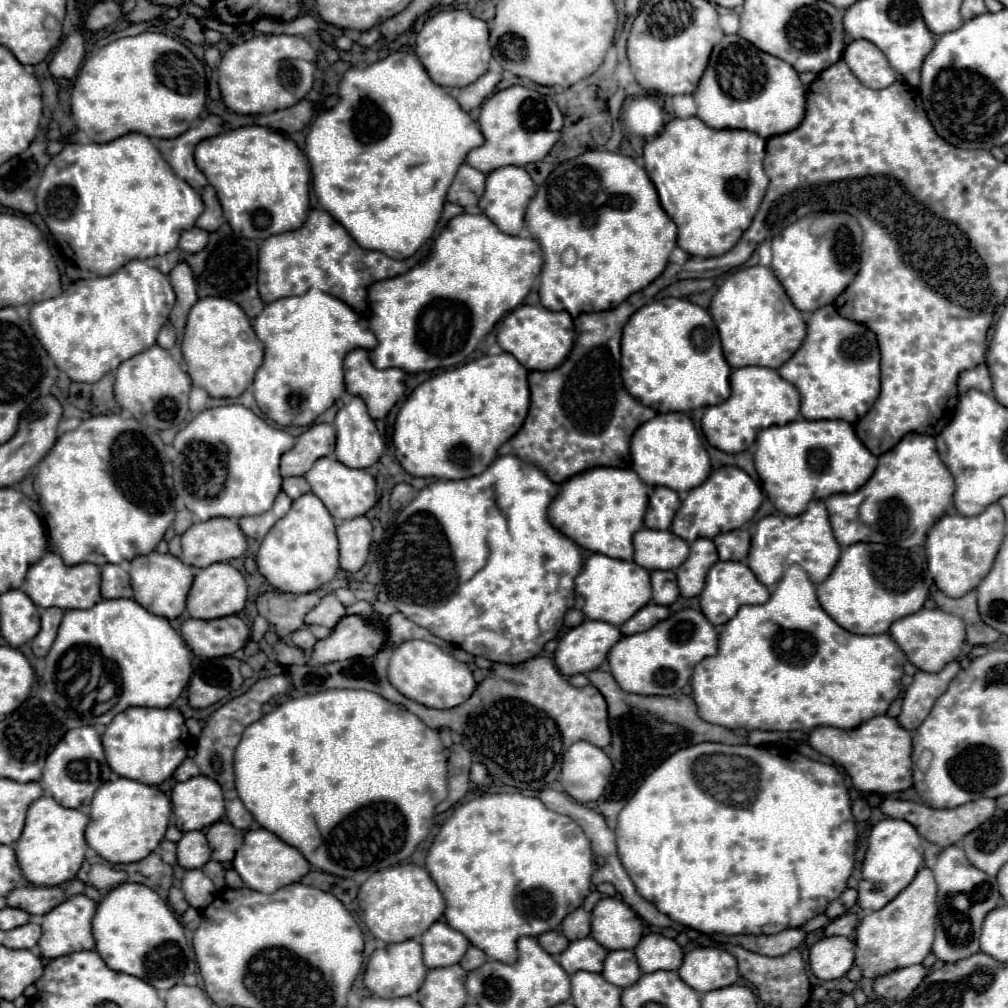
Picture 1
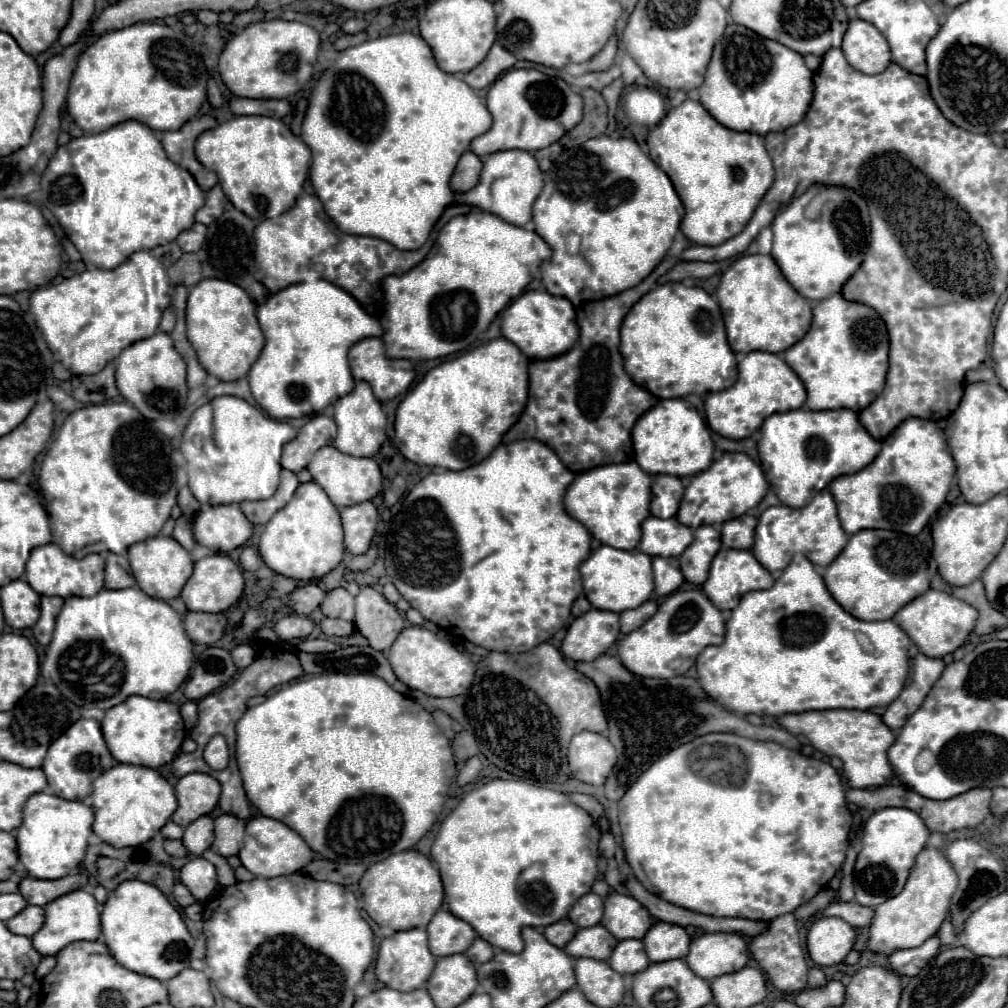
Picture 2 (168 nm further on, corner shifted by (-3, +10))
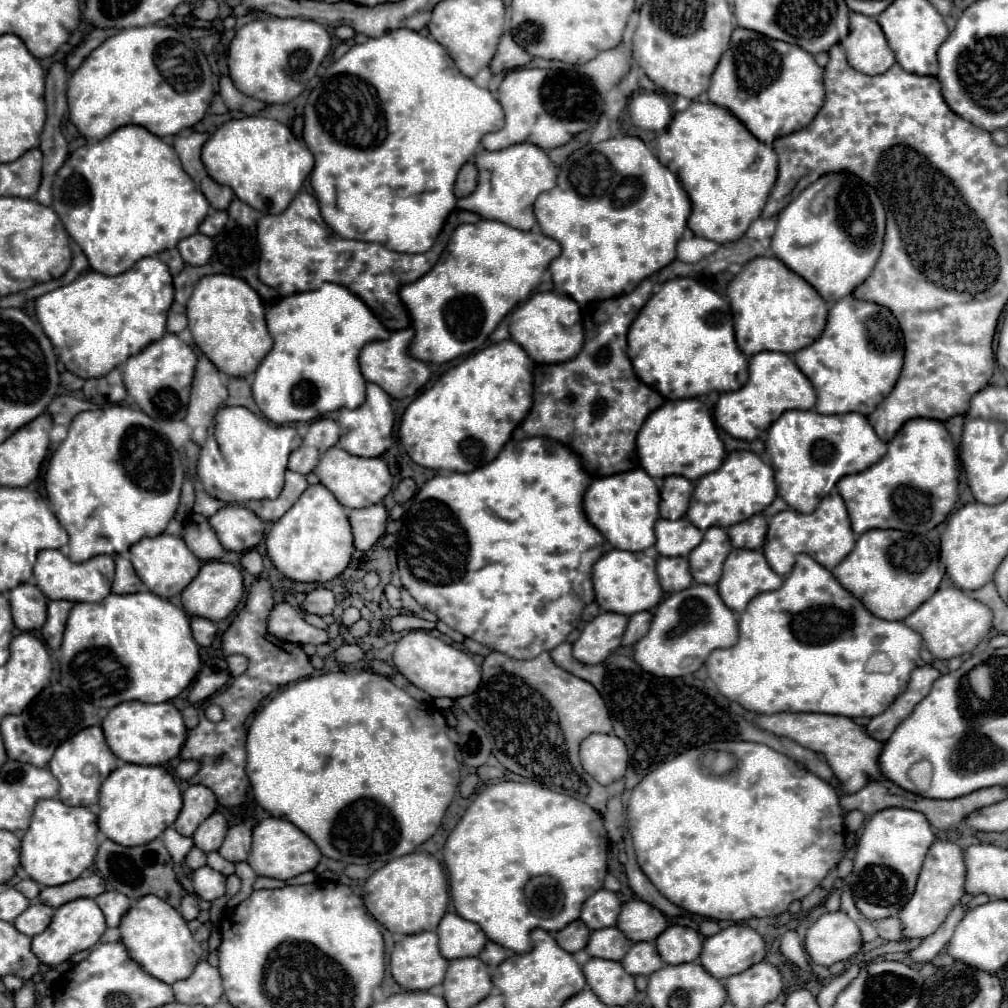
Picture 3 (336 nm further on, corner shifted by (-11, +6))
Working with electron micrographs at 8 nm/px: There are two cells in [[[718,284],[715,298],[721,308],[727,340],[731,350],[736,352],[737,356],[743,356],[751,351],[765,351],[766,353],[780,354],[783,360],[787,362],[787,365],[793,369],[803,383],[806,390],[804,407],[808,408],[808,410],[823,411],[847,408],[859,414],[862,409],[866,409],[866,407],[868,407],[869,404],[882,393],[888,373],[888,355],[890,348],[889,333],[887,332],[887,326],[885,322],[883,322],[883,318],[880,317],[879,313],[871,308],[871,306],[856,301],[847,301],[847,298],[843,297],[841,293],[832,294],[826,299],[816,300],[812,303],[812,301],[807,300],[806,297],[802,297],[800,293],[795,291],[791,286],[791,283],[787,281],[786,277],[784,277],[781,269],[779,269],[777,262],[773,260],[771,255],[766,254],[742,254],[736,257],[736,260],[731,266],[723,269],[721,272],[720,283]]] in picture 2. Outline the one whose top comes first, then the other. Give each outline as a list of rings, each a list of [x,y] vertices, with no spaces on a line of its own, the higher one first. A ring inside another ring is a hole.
[[[742,254],[736,257],[731,266],[723,269],[718,284],[715,298],[721,308],[729,346],[737,356],[743,356],[751,351],[781,355],[803,339],[812,324],[812,301],[795,291],[771,255]]]
[[[841,293],[813,301],[812,324],[798,343],[781,356],[799,376],[806,390],[804,407],[812,411],[851,409],[859,414],[882,393],[888,373],[889,333],[883,318],[871,306],[847,301]]]

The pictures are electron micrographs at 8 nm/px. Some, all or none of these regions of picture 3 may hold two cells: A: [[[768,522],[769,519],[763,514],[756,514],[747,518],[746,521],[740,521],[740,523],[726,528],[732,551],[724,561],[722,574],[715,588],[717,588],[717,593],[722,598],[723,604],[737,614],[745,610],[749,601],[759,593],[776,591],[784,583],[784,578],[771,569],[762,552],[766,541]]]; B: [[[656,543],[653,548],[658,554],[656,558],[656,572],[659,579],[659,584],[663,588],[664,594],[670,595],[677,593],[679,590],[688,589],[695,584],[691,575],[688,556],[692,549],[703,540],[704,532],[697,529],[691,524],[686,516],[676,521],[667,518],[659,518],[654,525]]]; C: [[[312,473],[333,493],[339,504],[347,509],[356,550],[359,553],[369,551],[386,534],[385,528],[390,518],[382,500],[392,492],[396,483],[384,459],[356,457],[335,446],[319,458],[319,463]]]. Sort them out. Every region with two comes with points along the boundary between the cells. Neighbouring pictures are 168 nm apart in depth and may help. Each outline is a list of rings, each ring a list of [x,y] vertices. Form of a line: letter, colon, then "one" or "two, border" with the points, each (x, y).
A: two, border (732, 548), (747, 548), (761, 550)
B: two, border (658, 556), (673, 556), (687, 556)
C: two, border (381, 502), (361, 507), (349, 507), (347, 509)

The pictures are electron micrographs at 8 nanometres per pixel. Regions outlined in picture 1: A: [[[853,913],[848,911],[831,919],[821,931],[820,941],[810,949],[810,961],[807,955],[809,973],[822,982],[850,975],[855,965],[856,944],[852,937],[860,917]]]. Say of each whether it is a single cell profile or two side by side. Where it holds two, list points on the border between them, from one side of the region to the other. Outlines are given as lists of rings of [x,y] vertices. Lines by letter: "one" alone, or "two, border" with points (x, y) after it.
A: two, border (820, 936), (843, 935), (851, 937)

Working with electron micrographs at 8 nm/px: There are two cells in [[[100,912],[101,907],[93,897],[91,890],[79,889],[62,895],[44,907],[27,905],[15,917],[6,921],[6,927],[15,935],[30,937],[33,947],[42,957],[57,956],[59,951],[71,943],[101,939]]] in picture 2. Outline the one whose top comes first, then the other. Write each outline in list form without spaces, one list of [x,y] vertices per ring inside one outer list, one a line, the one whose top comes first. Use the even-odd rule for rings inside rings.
[[[79,889],[62,895],[44,906],[44,924],[33,937],[30,937],[33,947],[42,957],[57,956],[59,951],[71,943],[100,940],[102,936],[100,912],[101,907],[89,889]]]
[[[27,905],[25,909],[20,910],[15,917],[6,921],[6,927],[15,935],[24,935],[33,937],[43,926],[45,921],[44,907],[37,905]]]

